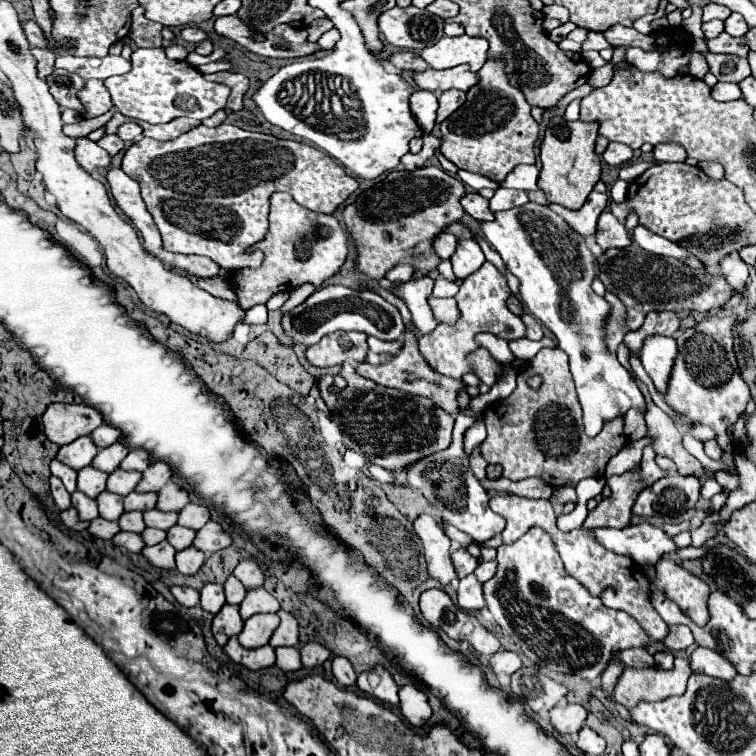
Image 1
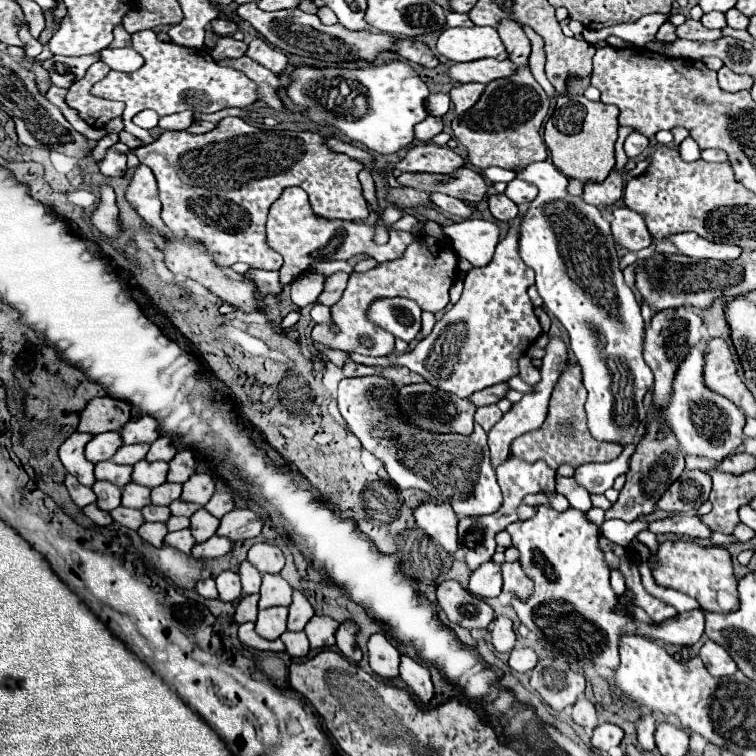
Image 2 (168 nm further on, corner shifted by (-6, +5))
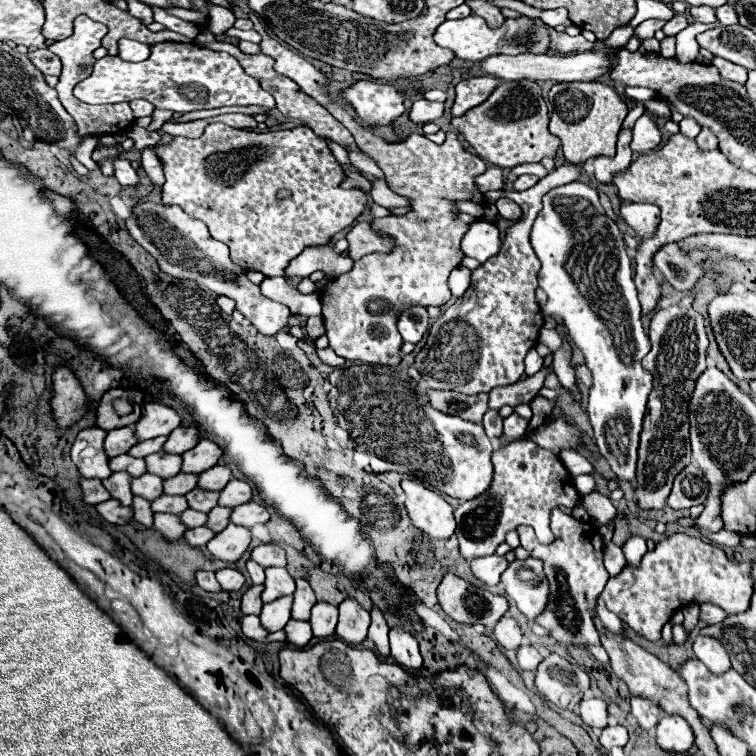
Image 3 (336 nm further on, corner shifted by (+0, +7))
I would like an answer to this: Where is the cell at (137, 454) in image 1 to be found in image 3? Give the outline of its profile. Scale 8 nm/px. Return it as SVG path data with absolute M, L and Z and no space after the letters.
M176 428L168 440L164 442L162 446L162 452L168 452L168 454L182 454L186 452L188 448L192 448L194 444L198 442L198 430L196 428Z

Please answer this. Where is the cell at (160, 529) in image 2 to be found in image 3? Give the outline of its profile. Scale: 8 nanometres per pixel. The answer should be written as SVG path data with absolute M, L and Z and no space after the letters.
M154 514L154 530L160 532L164 540L178 540L182 538L186 526L182 526L174 514Z

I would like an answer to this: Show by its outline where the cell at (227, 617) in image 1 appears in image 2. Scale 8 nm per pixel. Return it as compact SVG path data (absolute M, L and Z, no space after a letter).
M258 594L242 596L242 600L240 600L238 608L236 608L234 620L236 620L238 624L254 622L254 620L256 620L256 614L258 614L258 600L260 600L260 596L258 596Z

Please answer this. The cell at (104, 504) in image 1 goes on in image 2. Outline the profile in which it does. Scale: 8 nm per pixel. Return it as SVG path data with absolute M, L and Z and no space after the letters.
M130 482L122 490L122 506L128 506L128 508L144 508L146 504L150 504L148 502L148 494L150 494L150 488L140 486L136 482Z

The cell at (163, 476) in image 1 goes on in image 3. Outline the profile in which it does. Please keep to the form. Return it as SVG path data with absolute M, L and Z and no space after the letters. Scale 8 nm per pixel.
M204 438L194 448L186 450L182 454L182 472L200 474L206 468L212 468L220 456L222 456L222 450L214 442Z

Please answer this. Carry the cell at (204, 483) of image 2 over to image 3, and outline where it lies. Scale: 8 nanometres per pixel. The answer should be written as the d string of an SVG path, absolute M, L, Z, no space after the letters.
M212 466L212 468L204 470L202 474L198 474L198 488L210 490L210 492L218 492L218 490L222 490L228 484L230 478L232 478L230 468L226 468L226 466Z

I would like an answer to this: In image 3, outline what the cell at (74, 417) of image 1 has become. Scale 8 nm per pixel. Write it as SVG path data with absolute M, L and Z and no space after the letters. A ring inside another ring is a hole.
M114 388L114 390L108 390L98 408L96 408L96 426L102 428L102 430L114 430L114 428L122 428L122 426L132 426L138 418L140 418L140 404L134 400L134 390L124 390L124 388ZM118 396L128 396L132 406L134 406L134 412L128 414L128 416L116 416L114 408L112 408L112 400L118 398Z

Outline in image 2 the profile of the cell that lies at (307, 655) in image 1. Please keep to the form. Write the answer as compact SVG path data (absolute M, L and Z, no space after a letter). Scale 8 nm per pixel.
M314 616L304 628L304 632L308 634L312 648L330 648L336 644L336 638L334 638L336 628L338 628L338 622L334 618Z

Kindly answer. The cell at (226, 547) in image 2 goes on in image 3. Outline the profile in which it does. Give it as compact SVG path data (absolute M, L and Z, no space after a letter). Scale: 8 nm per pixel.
M228 524L206 544L206 550L222 562L236 562L248 550L248 544L250 544L250 530Z

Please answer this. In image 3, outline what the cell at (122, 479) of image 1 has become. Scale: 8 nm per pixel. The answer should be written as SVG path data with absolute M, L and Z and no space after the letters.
M156 452L144 458L146 460L146 472L156 474L160 478L172 478L174 474L178 474L178 468L182 464L182 458L176 454L164 454L164 452Z

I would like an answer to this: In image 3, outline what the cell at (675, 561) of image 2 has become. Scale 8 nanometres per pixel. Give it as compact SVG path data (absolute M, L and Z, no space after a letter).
M672 534L660 540L652 552L646 552L638 568L626 566L618 576L610 578L600 598L632 630L648 640L660 640L660 630L668 622L668 616L686 604L710 602L730 614L744 612L752 596L748 574L750 562L730 562L720 546L686 534Z

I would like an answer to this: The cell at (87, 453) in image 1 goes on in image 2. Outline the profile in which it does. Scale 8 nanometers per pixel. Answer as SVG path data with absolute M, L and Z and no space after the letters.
M104 432L104 434L96 434L88 444L86 444L86 458L90 462L102 462L102 460L110 460L112 454L116 454L116 450L122 446L122 438L118 432Z

